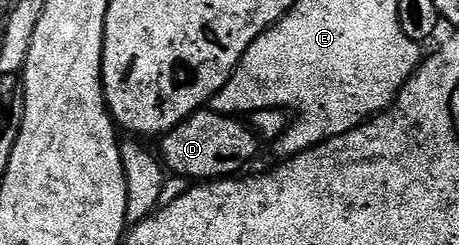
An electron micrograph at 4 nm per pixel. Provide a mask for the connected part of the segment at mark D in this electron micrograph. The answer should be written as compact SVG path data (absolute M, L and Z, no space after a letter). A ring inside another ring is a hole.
M209 107L199 109L176 129L163 134L158 145L157 153L162 164L179 177L192 177L190 180L195 183L210 183L242 174L242 169L258 155L261 148L259 138L246 120L215 113Z

